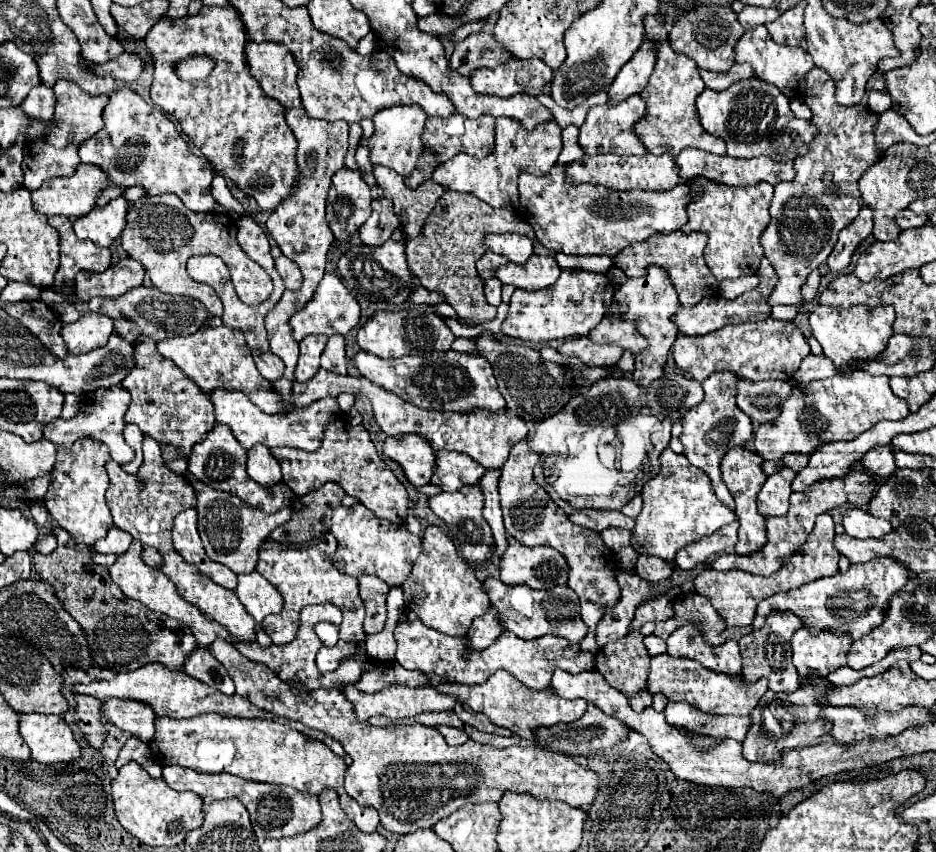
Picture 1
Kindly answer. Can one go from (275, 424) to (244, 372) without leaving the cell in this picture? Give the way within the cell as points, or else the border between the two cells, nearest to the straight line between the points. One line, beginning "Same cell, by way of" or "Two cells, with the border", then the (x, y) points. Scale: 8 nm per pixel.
Two cells, with the border (209, 396), (213, 394), (214, 390), (219, 389), (242, 391), (261, 411), (268, 414), (282, 412)

